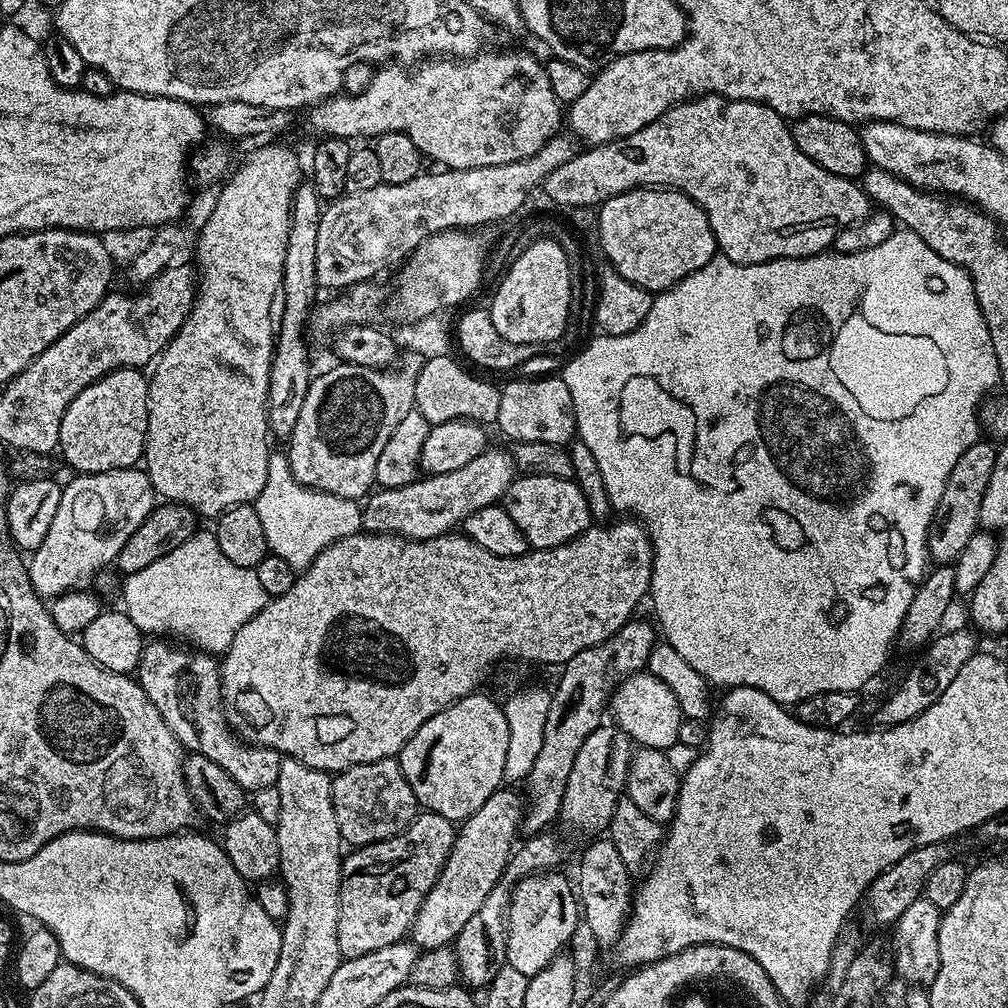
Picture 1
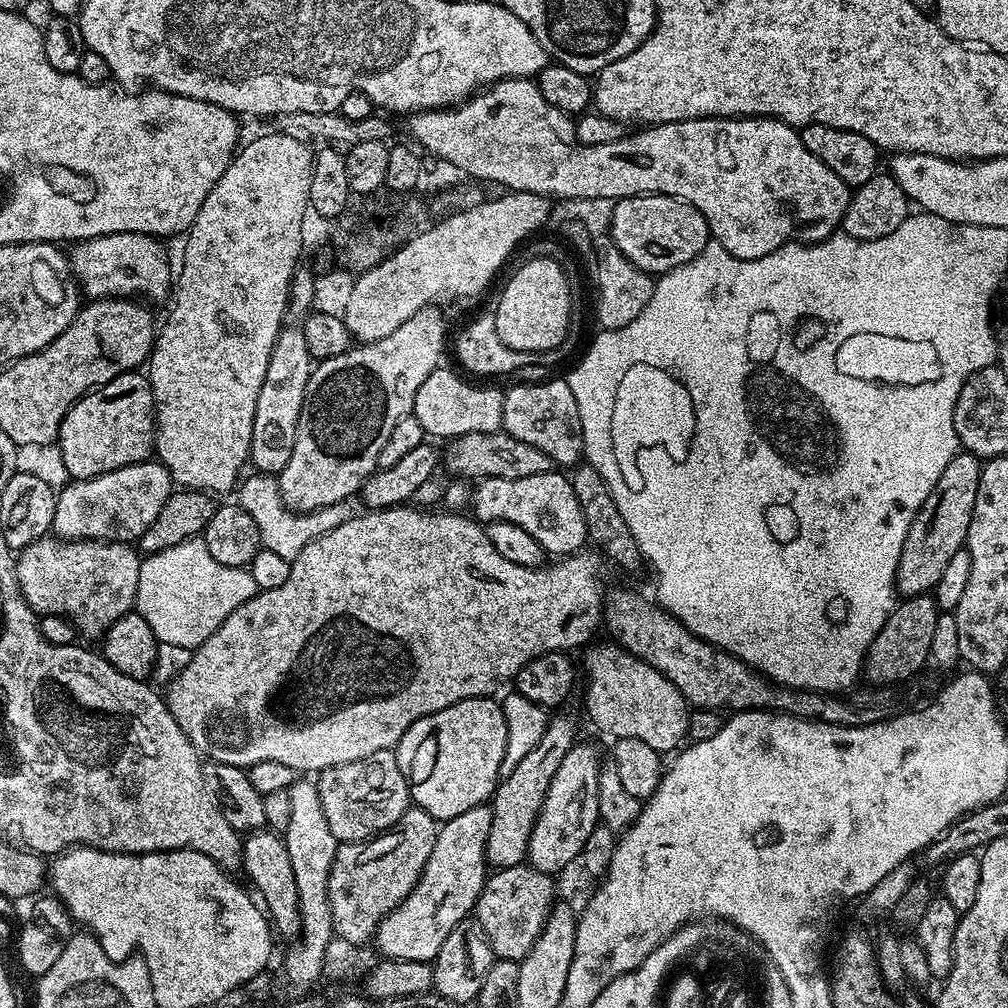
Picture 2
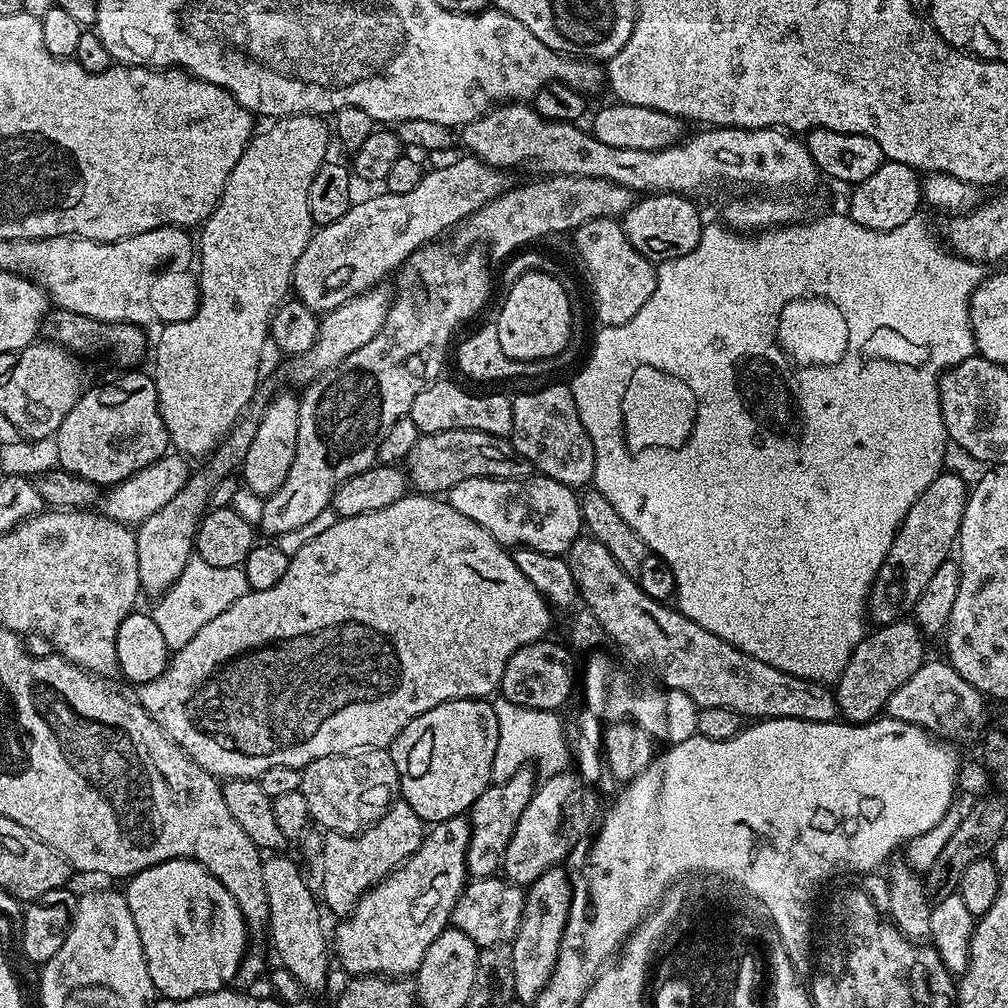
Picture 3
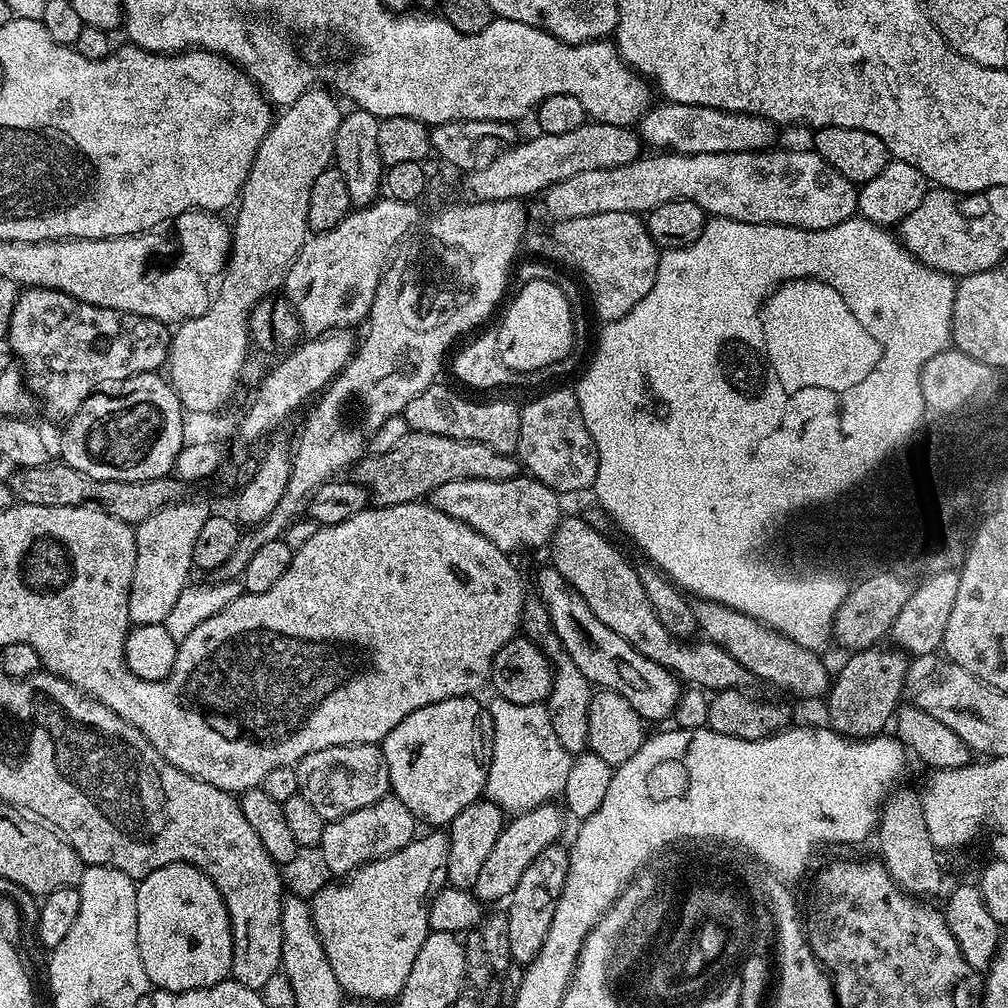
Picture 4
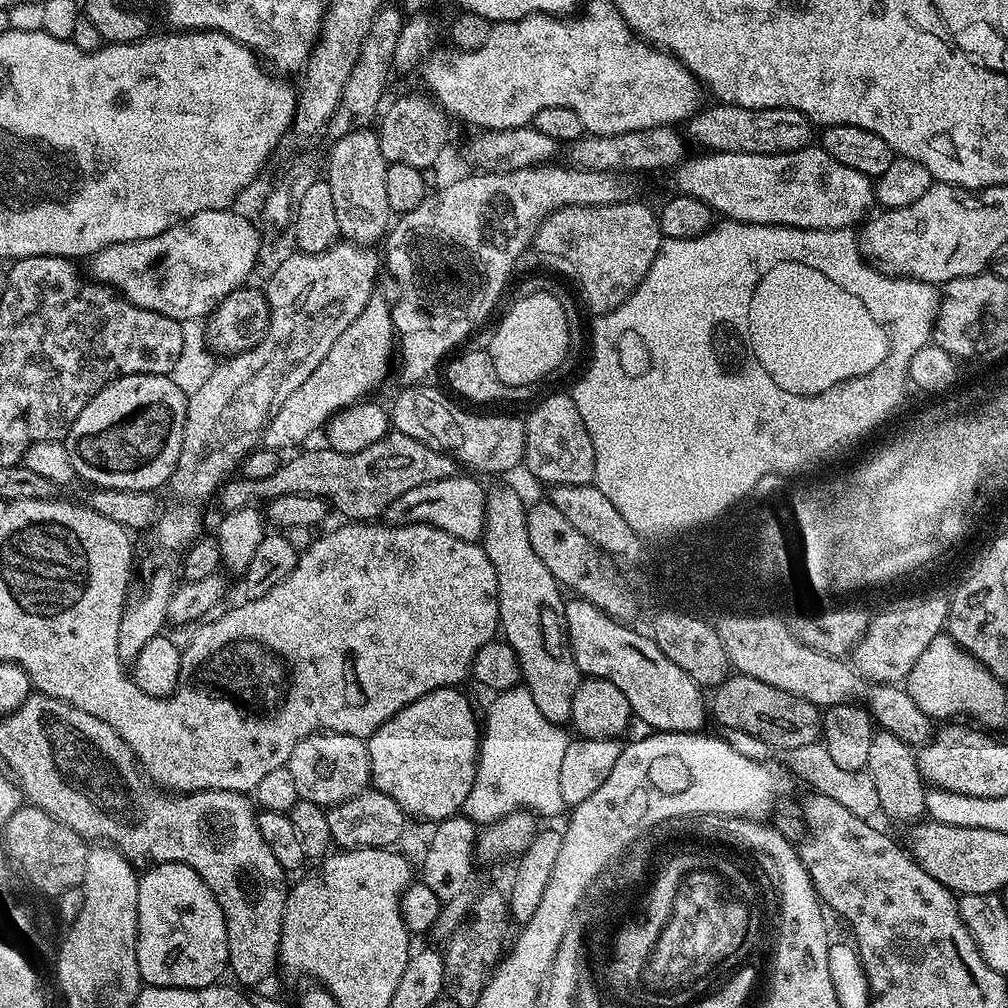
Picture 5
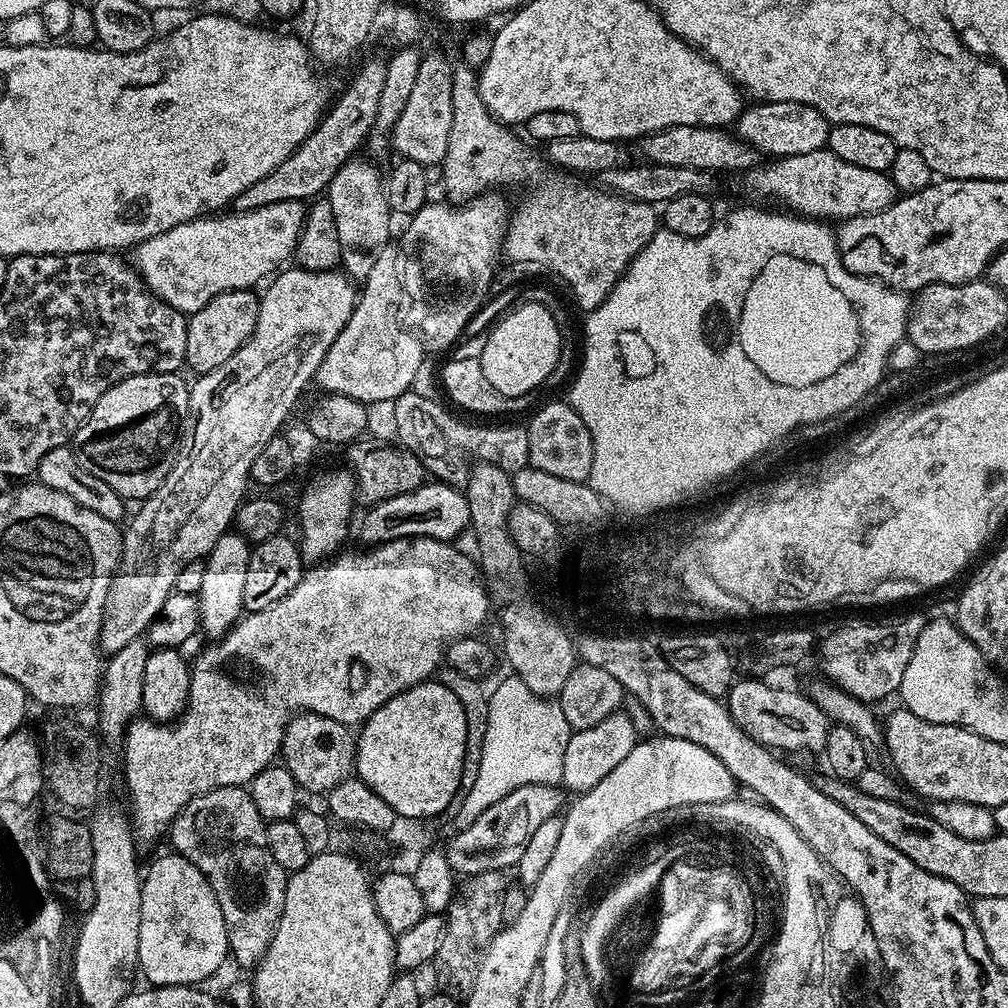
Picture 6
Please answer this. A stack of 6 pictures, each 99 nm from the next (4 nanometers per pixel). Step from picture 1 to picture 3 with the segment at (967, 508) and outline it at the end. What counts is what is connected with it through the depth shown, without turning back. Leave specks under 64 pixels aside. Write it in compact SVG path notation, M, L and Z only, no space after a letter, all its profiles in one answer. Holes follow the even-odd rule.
M941 471L939 476L926 486L926 490L910 506L906 518L900 523L900 529L896 532L894 542L882 562L882 566L876 575L876 581L872 583L872 589L868 595L868 616L876 619L877 625L893 624L896 620L905 619L915 609L918 598L922 598L922 590L930 583L930 578L938 571L938 566L946 562L954 552L958 544L960 527L962 526L962 514L966 510L966 502L970 491L969 485L964 485L964 480L956 472Z

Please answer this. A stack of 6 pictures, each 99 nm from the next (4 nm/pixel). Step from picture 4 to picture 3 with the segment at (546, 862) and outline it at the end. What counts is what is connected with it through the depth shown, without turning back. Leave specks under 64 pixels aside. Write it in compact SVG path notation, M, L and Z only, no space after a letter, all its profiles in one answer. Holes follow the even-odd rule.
M557 866L546 870L536 881L527 886L524 893L522 922L510 945L514 958L515 999L521 1000L524 1006L530 1006L538 998L538 994L542 994L558 962L558 952L562 946L566 922L570 918L574 891L574 883L572 884L565 868Z

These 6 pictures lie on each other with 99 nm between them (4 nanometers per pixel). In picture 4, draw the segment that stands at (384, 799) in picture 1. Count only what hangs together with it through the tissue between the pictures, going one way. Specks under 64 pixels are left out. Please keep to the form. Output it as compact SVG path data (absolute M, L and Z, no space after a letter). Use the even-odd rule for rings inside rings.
M380 744L326 746L326 750L314 750L306 754L294 767L298 774L298 793L318 810L318 814L326 822L337 820L346 814L354 814L354 810L362 810L362 806L374 806L374 802L389 795L392 787L390 774L386 770L384 749Z

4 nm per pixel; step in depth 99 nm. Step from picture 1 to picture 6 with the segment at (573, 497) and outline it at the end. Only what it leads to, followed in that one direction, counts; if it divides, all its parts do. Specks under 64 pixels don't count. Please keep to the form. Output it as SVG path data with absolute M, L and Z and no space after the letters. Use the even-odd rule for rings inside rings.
M425 482L406 494L398 494L394 498L373 504L367 511L360 520L360 540L364 546L407 540L410 536L428 536L432 540L452 542L470 524L467 495L461 489L443 482Z

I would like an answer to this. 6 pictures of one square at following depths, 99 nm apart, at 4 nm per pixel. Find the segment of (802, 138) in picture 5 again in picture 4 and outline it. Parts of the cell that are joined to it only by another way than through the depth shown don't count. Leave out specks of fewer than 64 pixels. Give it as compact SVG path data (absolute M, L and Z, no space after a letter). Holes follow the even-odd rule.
M660 102L642 115L636 130L645 145L677 155L694 153L740 153L767 151L773 147L777 127L768 119L744 112L718 110L690 103Z

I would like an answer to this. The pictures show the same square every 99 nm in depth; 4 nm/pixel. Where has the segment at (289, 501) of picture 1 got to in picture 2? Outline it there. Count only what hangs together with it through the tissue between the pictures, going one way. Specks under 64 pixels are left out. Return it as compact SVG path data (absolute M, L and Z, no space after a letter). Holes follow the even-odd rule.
M252 474L246 480L238 488L240 508L246 510L246 514L250 514L250 518L254 518L254 523L258 525L262 547L274 550L274 554L290 561L302 554L302 550L307 544L314 542L314 538L342 526L342 522L352 519L354 515L353 509L348 509L347 503L326 506L313 512L291 512L280 497L280 481L275 475Z

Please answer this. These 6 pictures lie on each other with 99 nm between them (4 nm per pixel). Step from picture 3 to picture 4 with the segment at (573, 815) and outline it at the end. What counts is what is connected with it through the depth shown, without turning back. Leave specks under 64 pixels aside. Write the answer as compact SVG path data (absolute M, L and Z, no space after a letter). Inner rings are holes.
M549 802L532 811L515 815L500 832L498 840L490 850L489 857L486 858L481 867L481 873L472 889L473 895L481 903L503 901L512 895L514 886L518 884L519 878L525 873L526 867L534 860L548 845L557 843L561 837L564 826L564 812L555 803Z

